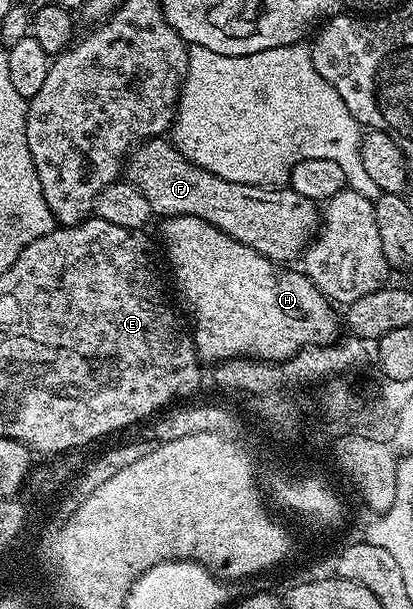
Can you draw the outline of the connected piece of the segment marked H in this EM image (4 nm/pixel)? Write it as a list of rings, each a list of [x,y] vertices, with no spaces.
[[[169,215],[161,223],[164,224],[160,227],[160,235],[168,250],[176,291],[184,298],[185,309],[192,314],[190,334],[201,364],[215,365],[227,359],[254,359],[280,365],[283,359],[295,360],[309,349],[324,349],[331,344],[328,342],[336,335],[337,308],[309,281],[303,270],[288,271],[292,269],[272,263],[250,245],[234,241],[234,237],[198,217]]]

